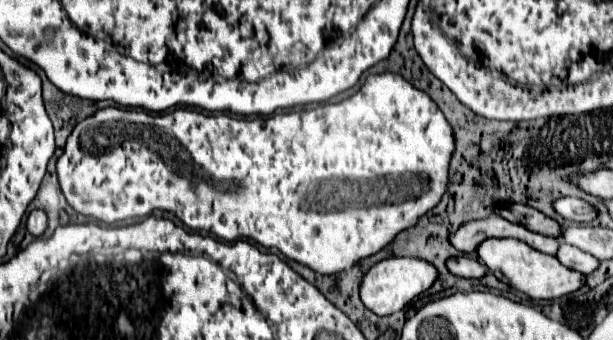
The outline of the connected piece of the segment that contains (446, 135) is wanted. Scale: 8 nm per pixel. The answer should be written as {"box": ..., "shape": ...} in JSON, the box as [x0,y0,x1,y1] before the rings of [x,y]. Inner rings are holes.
{"box":[56,72,454,274],"shape":[[[386,72],[386,74],[368,76],[364,86],[354,96],[350,96],[342,102],[324,104],[324,106],[318,106],[312,110],[300,110],[300,112],[280,112],[280,114],[260,118],[260,120],[258,118],[256,120],[242,120],[242,118],[238,120],[238,118],[230,118],[228,114],[204,116],[202,112],[194,112],[194,110],[176,110],[170,114],[152,116],[148,112],[104,108],[104,110],[98,110],[94,116],[76,124],[76,128],[68,136],[62,156],[58,158],[56,170],[58,170],[58,180],[62,186],[62,192],[68,200],[68,204],[78,214],[94,216],[106,224],[112,224],[112,222],[120,222],[126,218],[148,216],[148,214],[152,214],[152,210],[168,210],[168,212],[174,212],[192,230],[196,230],[196,220],[234,220],[234,228],[204,228],[204,230],[210,234],[216,234],[222,240],[250,238],[266,248],[278,248],[284,256],[312,268],[314,272],[338,274],[338,272],[350,268],[352,264],[356,264],[358,260],[378,252],[384,244],[392,242],[392,238],[400,230],[414,226],[420,216],[424,216],[430,208],[434,208],[440,202],[440,198],[446,190],[446,182],[448,182],[448,160],[452,156],[452,150],[454,150],[452,128],[446,122],[440,108],[436,106],[436,102],[430,100],[428,94],[416,90],[410,82],[402,80],[402,76]],[[340,182],[360,188],[360,196],[356,202],[358,208],[334,208],[334,186],[338,186]]]}

